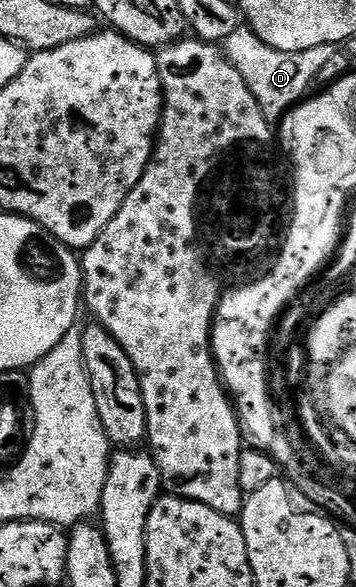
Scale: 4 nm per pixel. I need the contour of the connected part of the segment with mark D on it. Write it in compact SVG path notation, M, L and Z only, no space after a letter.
M247 27L234 31L234 35L230 35L230 39L222 43L222 48L224 56L238 71L238 75L246 79L246 87L250 87L264 118L273 123L279 122L289 109L305 100L309 92L307 89L311 87L312 81L314 85L319 78L322 66L330 63L330 59L334 59L334 55L338 52L335 45L310 47L306 51L293 53L278 51L262 39L258 39L256 32Z

